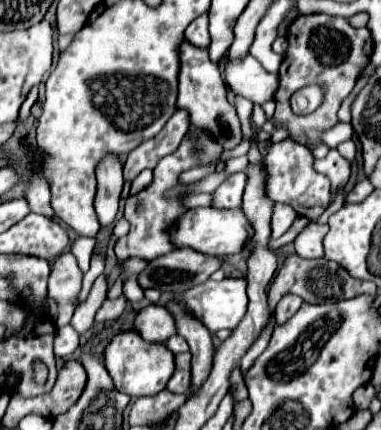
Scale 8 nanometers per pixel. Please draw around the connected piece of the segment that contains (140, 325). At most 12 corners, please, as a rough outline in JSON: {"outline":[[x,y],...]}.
{"outline":[[148,305],[136,315],[134,331],[148,343],[176,335],[166,307]]}

